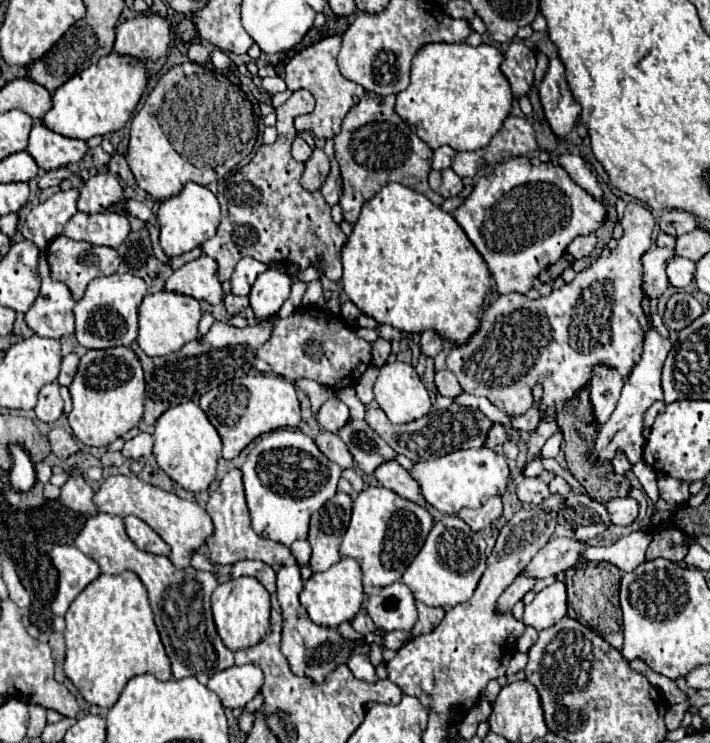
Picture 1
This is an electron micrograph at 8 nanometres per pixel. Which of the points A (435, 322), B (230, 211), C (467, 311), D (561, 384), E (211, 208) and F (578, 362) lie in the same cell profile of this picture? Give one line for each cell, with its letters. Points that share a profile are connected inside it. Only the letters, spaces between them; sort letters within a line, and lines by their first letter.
A C
B
D F
E

